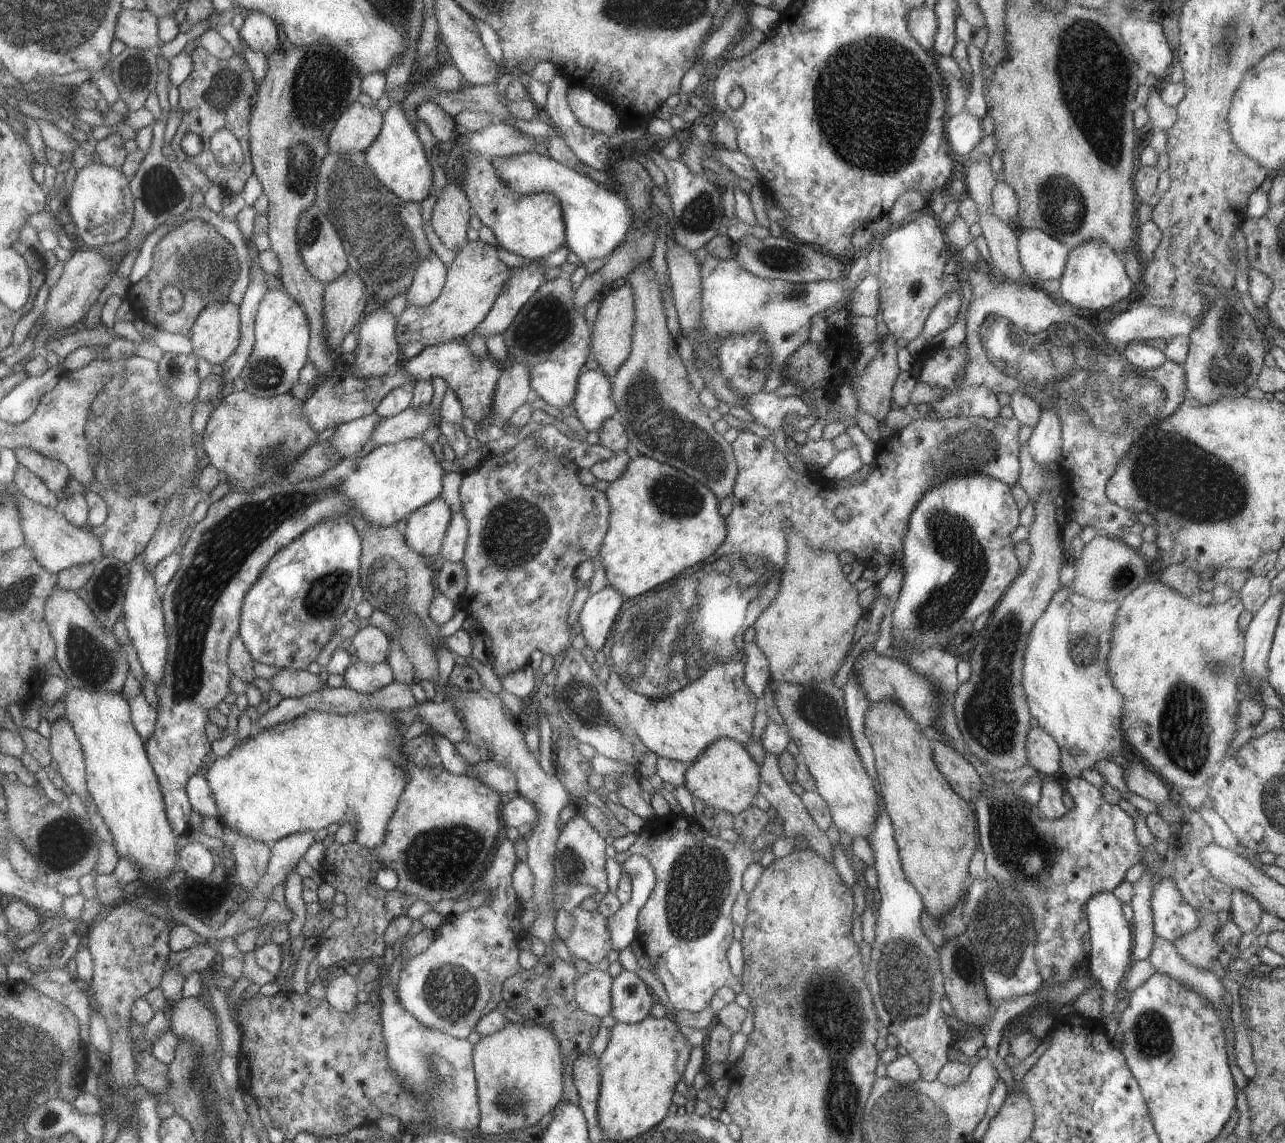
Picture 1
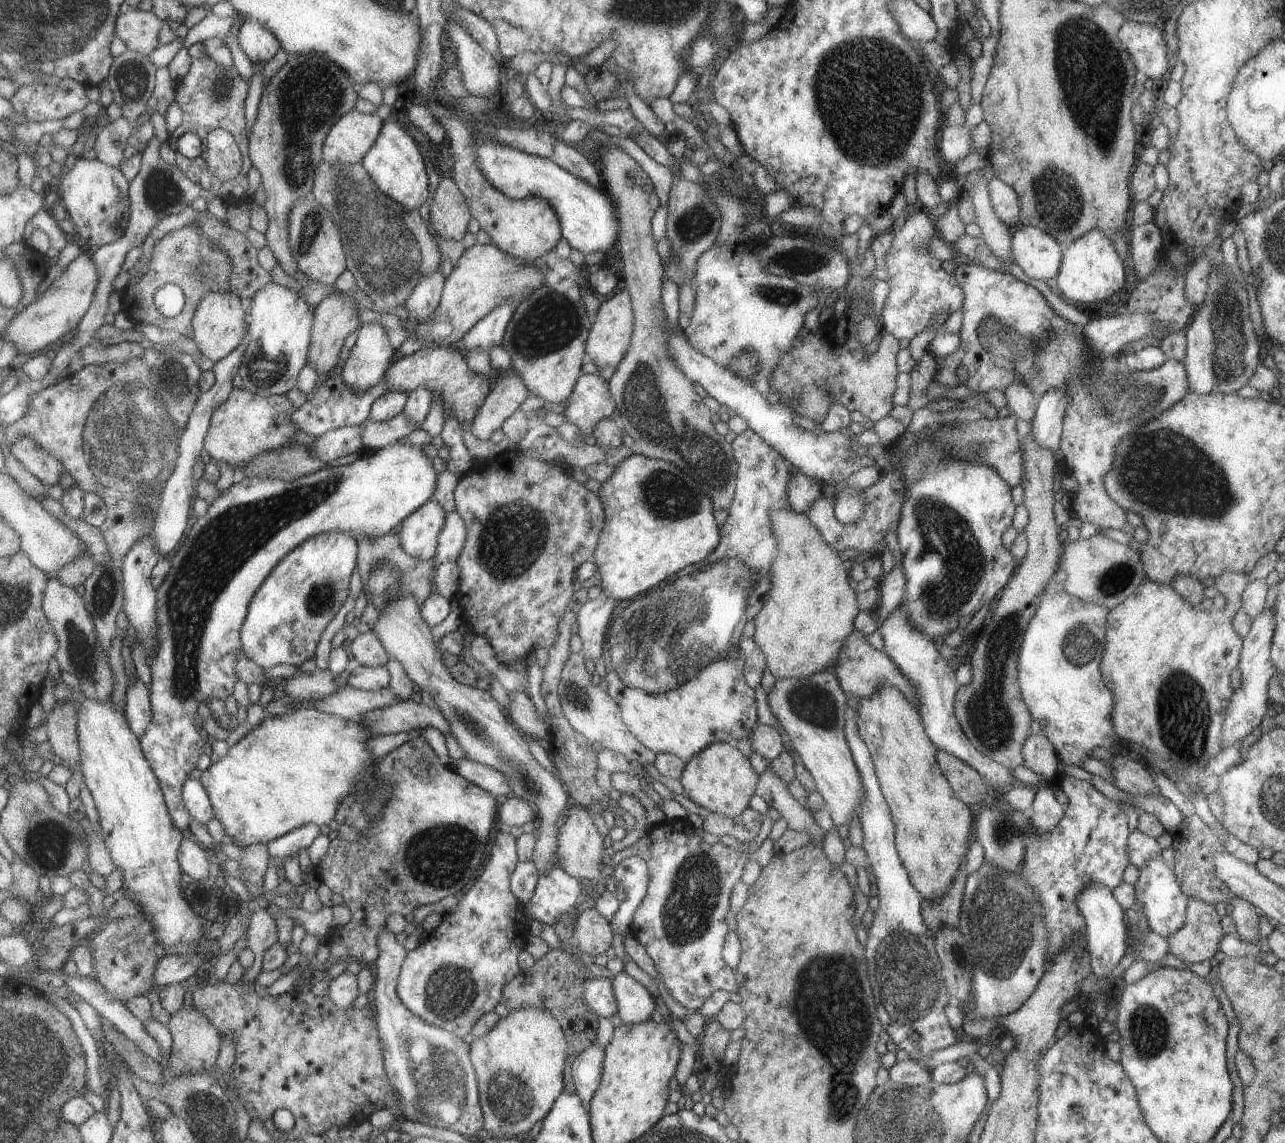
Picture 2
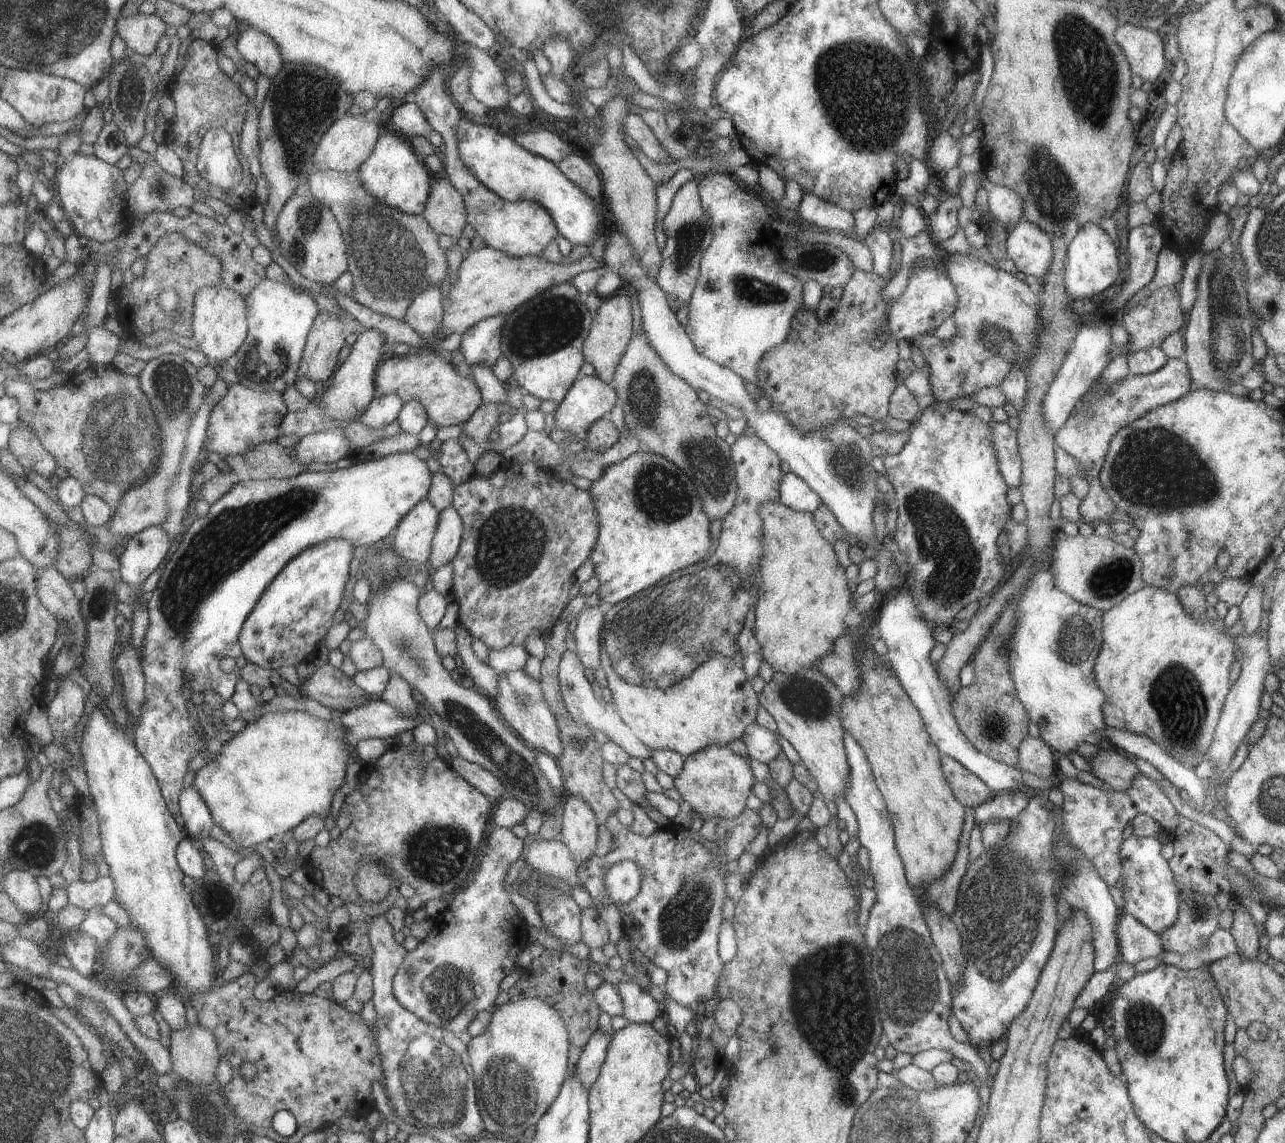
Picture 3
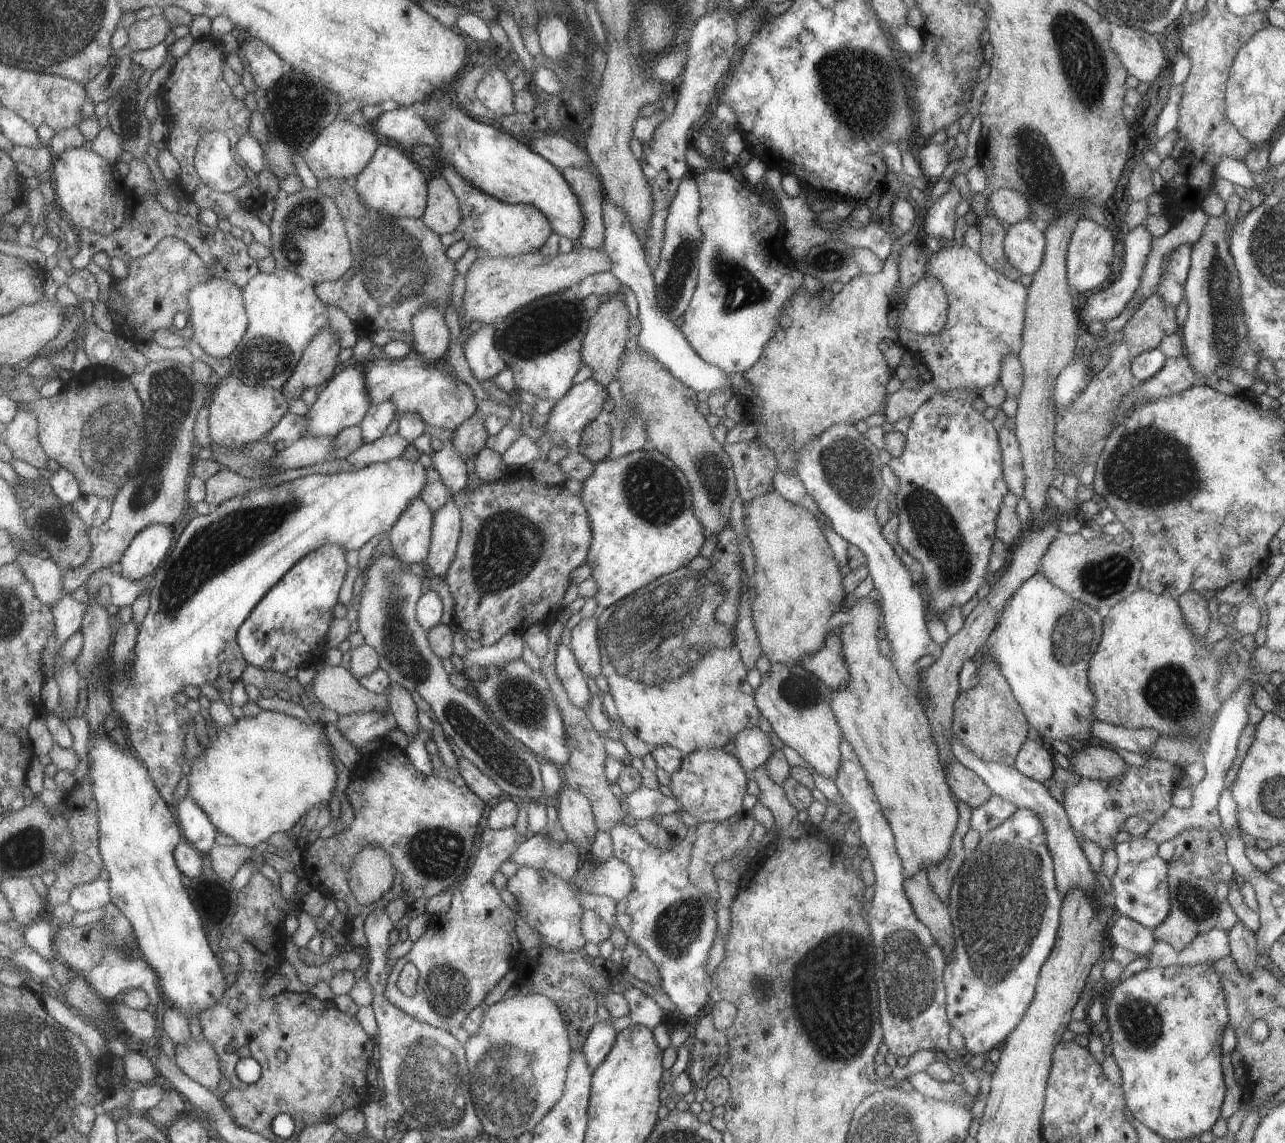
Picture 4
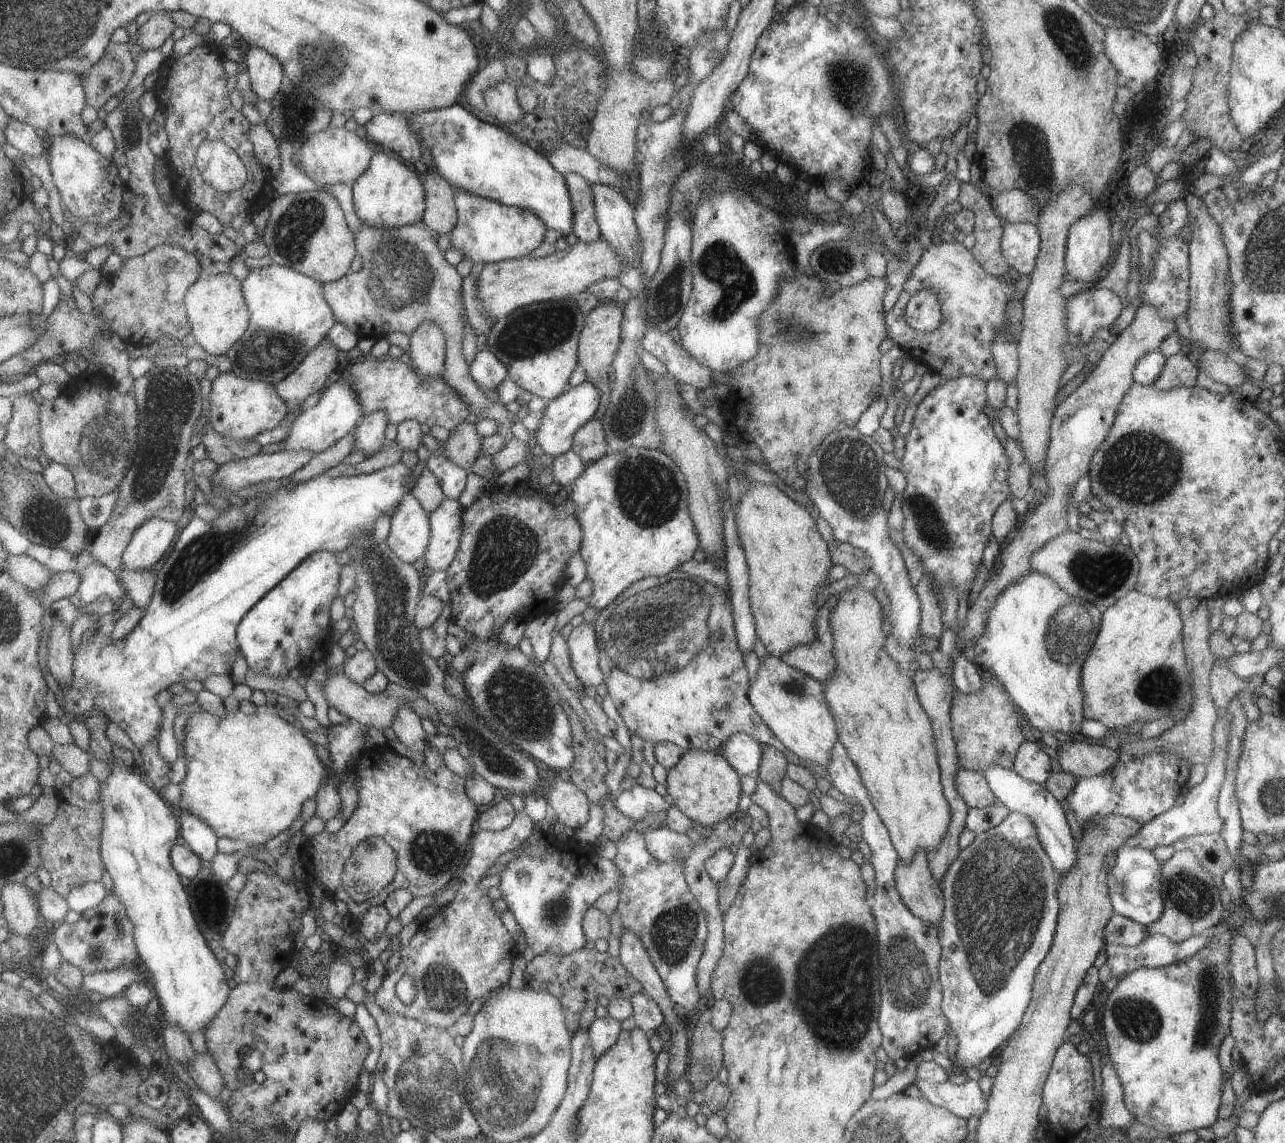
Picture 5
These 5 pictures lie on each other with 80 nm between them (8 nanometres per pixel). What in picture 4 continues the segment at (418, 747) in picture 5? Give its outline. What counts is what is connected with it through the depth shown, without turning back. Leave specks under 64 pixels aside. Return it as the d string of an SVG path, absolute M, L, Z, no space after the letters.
M390 682L385 694L390 708L389 716L393 718L396 728L407 736L410 743L421 727L417 721L417 708L411 699L410 692L396 683Z

